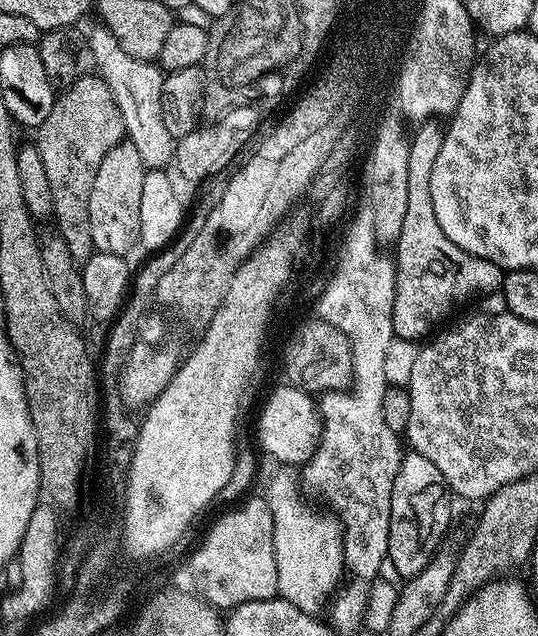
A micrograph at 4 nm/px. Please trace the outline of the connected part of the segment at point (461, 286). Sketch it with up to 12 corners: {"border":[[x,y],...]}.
{"border":[[446,131],[411,133],[392,330],[423,341],[505,269],[454,246],[430,178]]}

